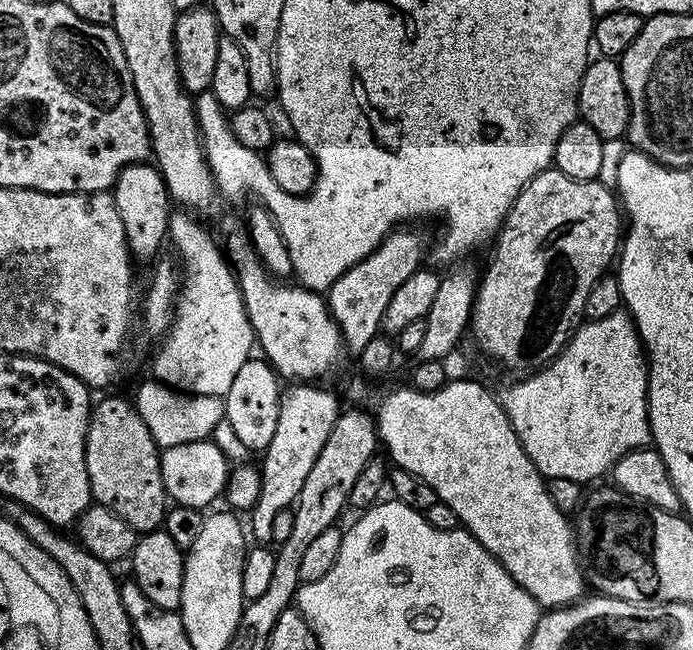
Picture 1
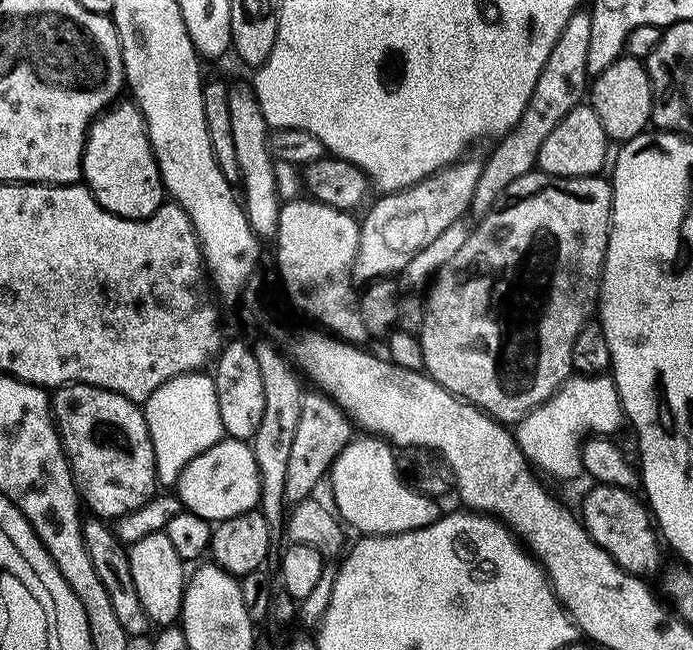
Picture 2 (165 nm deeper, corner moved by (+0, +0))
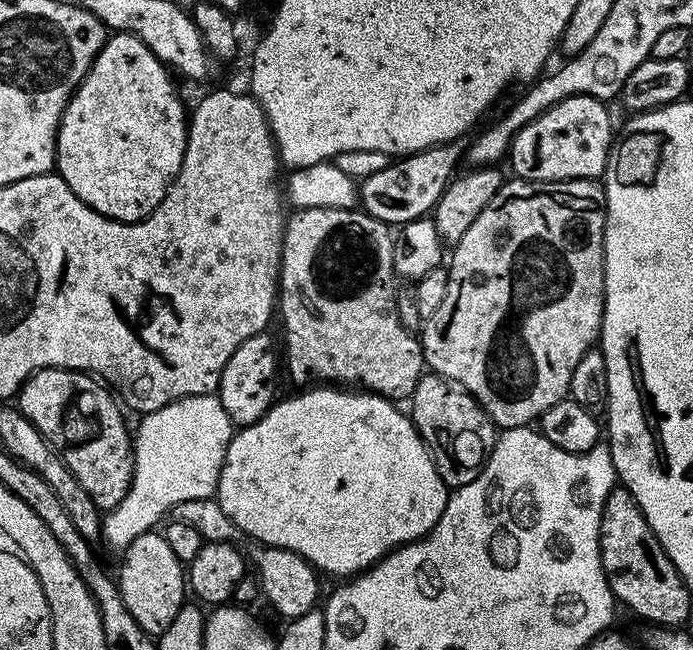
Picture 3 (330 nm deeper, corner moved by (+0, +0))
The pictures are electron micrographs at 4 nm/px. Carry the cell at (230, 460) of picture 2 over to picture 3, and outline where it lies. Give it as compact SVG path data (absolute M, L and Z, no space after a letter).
M312 386L307 390L300 390L296 393L298 393L297 396L288 396L285 400L277 399L261 420L241 427L239 431L233 435L232 440L229 442L229 448L226 450L224 465L221 466L220 480L217 482L214 499L220 503L222 510L226 510L226 518L228 521L231 522L237 530L243 533L243 535L245 532L246 535L253 536L256 540L261 540L259 542L261 545L270 548L285 548L294 554L298 554L302 558L306 558L312 563L312 567L316 569L317 573L324 574L324 572L329 572L327 575L332 578L337 578L336 576L344 576L340 578L351 578L361 572L365 572L367 568L371 568L373 564L378 563L379 560L383 560L388 553L395 552L396 549L401 548L403 544L411 544L414 540L421 540L438 522L438 518L442 514L442 510L448 501L450 488L449 485L445 484L444 479L440 477L440 471L438 471L436 463L434 463L432 456L428 453L428 448L424 445L424 439L416 433L415 424L412 423L411 419L409 419L405 413L403 416L403 414L396 409L399 407L397 407L393 401L387 400L383 398L383 396L376 395L375 392L367 390L345 390L340 386Z

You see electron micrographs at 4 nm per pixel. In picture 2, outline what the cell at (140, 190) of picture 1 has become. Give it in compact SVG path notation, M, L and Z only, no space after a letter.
M117 102L101 112L88 127L80 170L83 183L106 211L127 220L145 220L165 203L166 193L144 128L144 115L135 103L124 103Z

